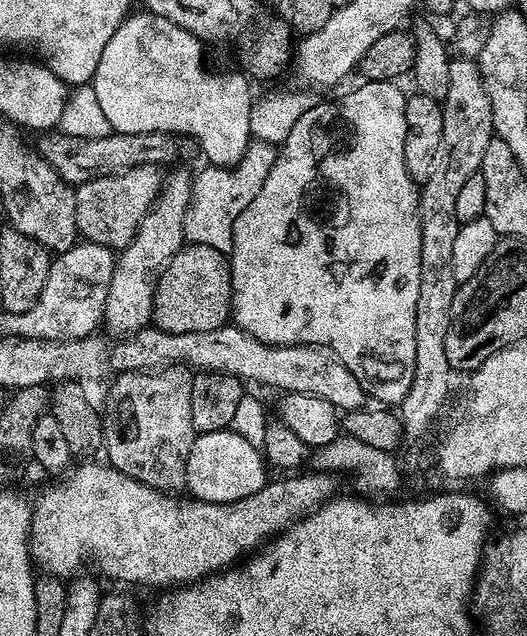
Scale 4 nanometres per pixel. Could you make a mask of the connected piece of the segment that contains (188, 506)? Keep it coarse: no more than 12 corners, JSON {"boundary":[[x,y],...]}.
{"boundary":[[110,464],[34,498],[29,556],[171,587],[234,566],[332,474],[178,501]]}

